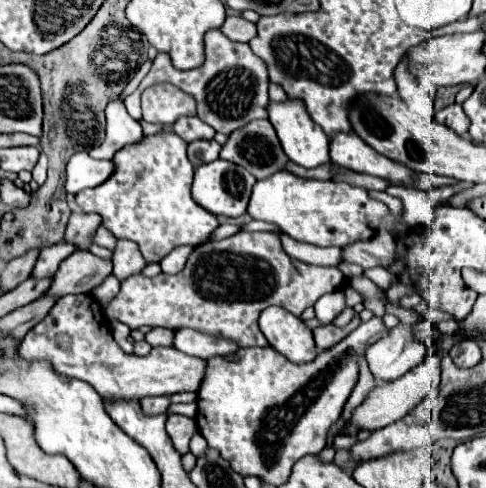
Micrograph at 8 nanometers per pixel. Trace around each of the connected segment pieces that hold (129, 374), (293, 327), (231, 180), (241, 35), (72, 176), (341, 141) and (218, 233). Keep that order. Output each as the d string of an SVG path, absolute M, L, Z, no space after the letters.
M92 295L60 297L50 313L26 333L16 351L26 361L48 361L58 375L90 383L106 401L132 401L178 391L198 391L206 367L206 361L174 347L154 347L144 357L124 353L108 329L104 309Z
M268 307L260 315L260 329L268 343L292 363L310 363L318 355L312 331L282 307Z
M216 159L216 161L204 163L196 169L194 183L192 183L192 197L200 207L204 207L206 211L210 211L214 215L240 217L246 211L254 183L256 183L256 179L250 173L246 173L246 169L242 169L230 161L224 161L224 159Z
M228 17L222 25L222 31L226 37L232 37L232 41L248 43L256 35L256 23L250 23L244 17Z
M78 151L66 165L66 191L76 195L82 189L96 187L114 171L112 161L96 161L86 151Z
M356 133L334 135L330 139L330 157L340 167L352 169L356 173L368 173L390 183L412 185L418 179L412 169L380 155L370 145L366 145Z
M222 224L213 232L209 241L221 240L234 235L241 230L241 227L237 224Z

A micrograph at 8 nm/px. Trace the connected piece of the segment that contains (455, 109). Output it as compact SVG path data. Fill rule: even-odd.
M452 103L452 105L444 107L442 111L438 111L436 113L436 121L442 123L442 125L446 125L446 127L452 127L458 135L466 135L468 125L470 125L470 121L468 121L462 105L458 105L458 103Z

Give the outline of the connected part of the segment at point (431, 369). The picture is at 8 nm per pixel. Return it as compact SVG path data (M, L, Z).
M428 353L426 361L422 361L422 365L410 369L404 377L390 381L390 383L382 383L378 385L366 399L362 405L356 407L354 415L352 415L352 423L356 425L354 433L362 431L362 429L382 429L398 419L402 419L412 407L416 407L422 399L426 397L434 397L438 393L438 383L440 383L440 365L438 365L438 355Z

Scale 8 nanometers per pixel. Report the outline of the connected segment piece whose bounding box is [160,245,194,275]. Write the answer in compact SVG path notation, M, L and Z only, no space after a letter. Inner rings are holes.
M188 245L175 248L160 261L162 272L172 275L179 273L185 267L193 249L194 247Z

